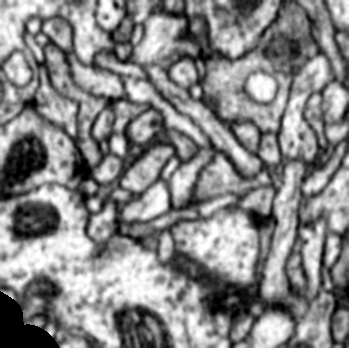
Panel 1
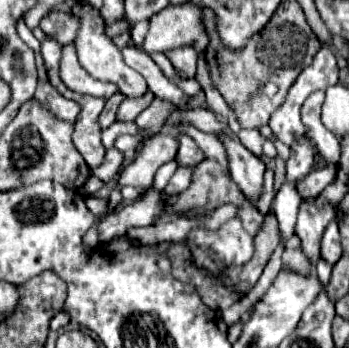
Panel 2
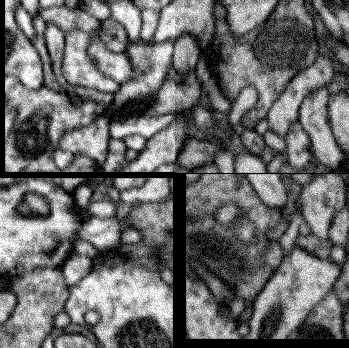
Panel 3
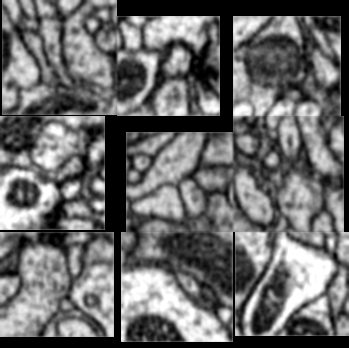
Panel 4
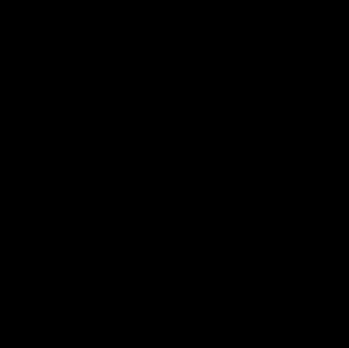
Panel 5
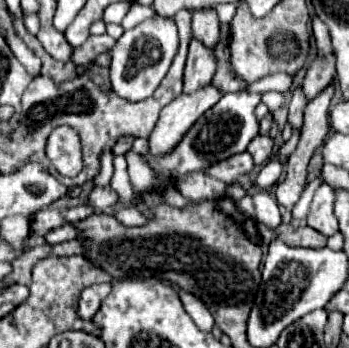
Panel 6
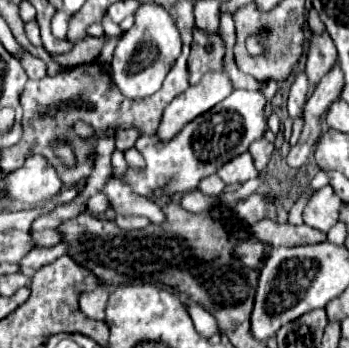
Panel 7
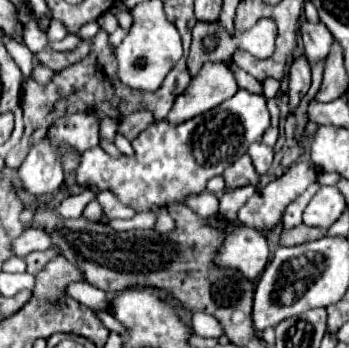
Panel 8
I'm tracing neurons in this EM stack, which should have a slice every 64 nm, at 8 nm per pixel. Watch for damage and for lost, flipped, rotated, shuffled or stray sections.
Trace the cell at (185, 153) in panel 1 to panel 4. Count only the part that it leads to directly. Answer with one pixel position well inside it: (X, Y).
(212, 179)

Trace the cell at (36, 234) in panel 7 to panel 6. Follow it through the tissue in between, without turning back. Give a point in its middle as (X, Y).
(59, 235)

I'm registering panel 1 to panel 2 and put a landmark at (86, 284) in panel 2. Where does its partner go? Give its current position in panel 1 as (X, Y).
(86, 284)

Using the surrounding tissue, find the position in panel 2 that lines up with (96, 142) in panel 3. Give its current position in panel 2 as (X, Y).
(91, 145)

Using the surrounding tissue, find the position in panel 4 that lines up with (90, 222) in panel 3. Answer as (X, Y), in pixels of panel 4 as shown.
(80, 216)

